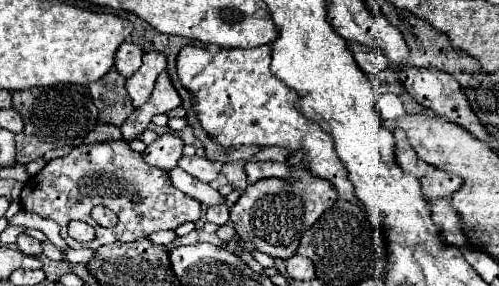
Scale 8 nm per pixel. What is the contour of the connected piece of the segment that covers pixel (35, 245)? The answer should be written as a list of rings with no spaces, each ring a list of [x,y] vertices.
[[[21,234],[17,238],[17,246],[23,254],[29,254],[29,256],[35,256],[35,258],[41,258],[43,256],[43,242],[39,242],[37,238],[31,238],[31,236],[25,236]]]

